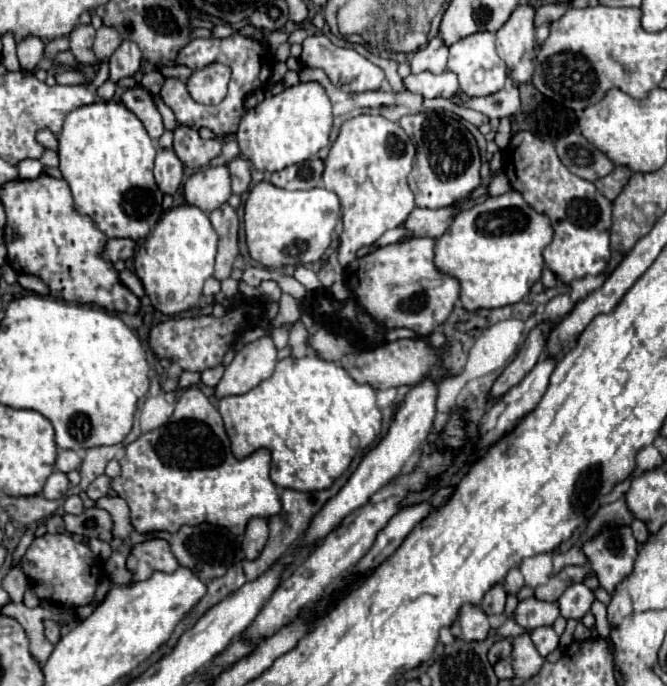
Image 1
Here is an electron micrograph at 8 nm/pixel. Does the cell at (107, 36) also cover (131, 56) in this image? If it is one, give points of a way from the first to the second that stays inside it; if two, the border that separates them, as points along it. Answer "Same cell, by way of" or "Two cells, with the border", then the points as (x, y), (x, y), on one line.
Two cells, with the border (108, 61), (111, 58), (111, 55), (119, 48), (119, 45), (121, 45), (121, 43), (124, 40)

